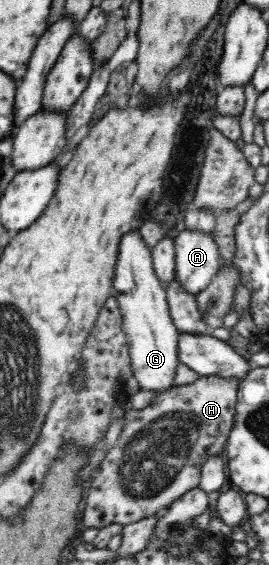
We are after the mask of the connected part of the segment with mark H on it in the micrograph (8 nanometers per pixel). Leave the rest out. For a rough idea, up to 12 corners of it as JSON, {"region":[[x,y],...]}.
{"region":[[201,376],[128,409],[82,524],[122,527],[198,488],[239,381]]}

